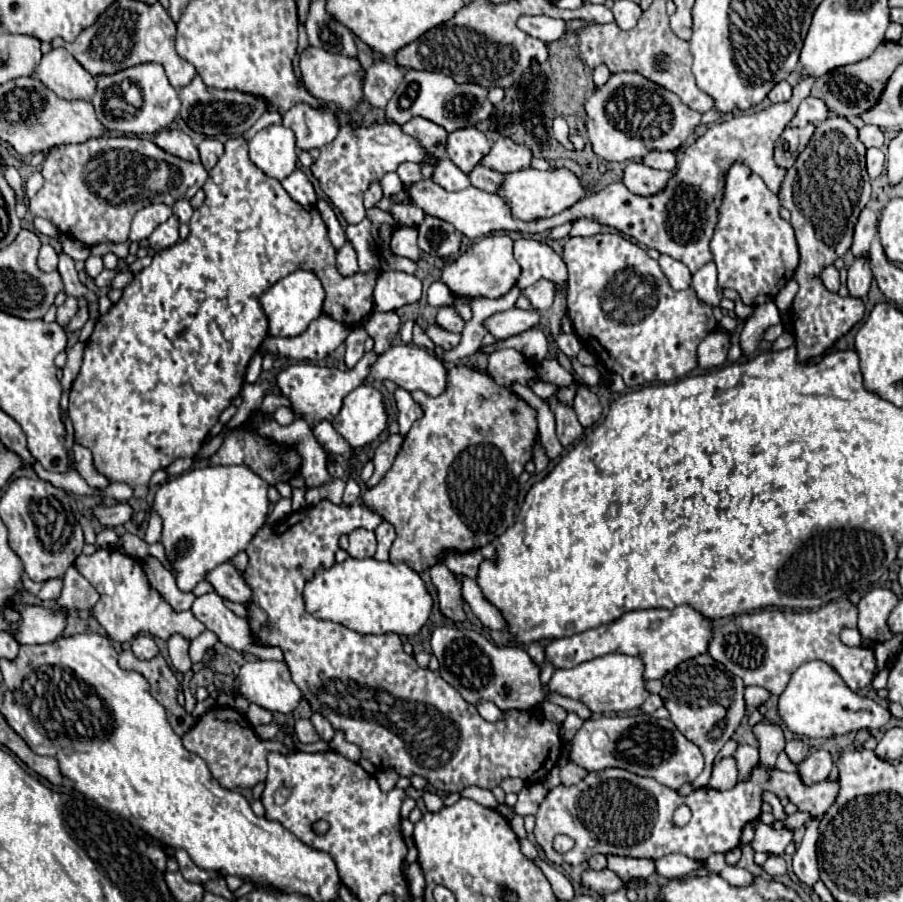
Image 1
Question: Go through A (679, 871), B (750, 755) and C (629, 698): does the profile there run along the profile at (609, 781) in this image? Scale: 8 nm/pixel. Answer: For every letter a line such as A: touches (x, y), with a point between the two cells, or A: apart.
A: touches (681, 854)
B: touches (748, 771)
C: apart

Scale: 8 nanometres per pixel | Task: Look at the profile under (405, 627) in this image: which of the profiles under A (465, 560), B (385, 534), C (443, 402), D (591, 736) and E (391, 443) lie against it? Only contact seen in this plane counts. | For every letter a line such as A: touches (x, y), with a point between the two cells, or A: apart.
A: apart
B: touches (376, 549)
C: touches (407, 565)
D: apart
E: apart

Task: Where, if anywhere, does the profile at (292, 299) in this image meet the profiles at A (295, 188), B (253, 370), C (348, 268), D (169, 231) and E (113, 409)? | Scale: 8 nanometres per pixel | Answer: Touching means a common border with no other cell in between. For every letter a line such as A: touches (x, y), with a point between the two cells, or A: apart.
A: apart
B: apart
C: apart
D: apart
E: touches (279, 280)

